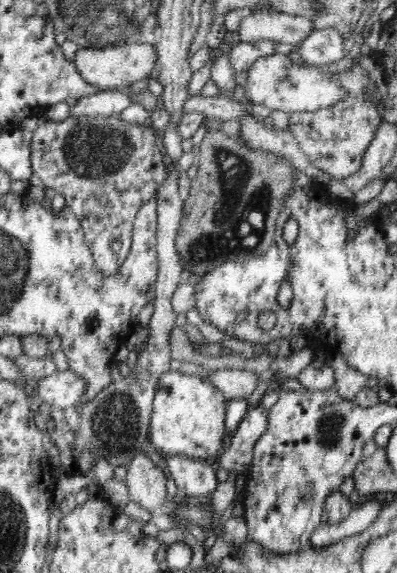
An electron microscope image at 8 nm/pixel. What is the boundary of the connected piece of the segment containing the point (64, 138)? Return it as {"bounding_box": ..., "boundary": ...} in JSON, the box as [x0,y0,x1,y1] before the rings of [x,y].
{"bounding_box":[31,114,166,275],"boundary":[[[119,114],[113,116],[100,116],[94,117],[84,116],[68,116],[64,121],[54,122],[52,120],[40,121],[38,128],[33,131],[33,139],[31,143],[31,164],[33,175],[36,180],[39,180],[45,186],[52,187],[58,194],[65,197],[65,203],[69,208],[73,208],[74,214],[80,220],[83,235],[85,236],[86,243],[92,252],[97,268],[106,275],[114,275],[118,273],[120,265],[122,265],[126,256],[129,255],[130,247],[132,245],[132,229],[137,211],[150,199],[157,197],[158,185],[165,180],[166,163],[162,156],[162,149],[156,145],[156,134],[152,127],[148,124],[134,124],[128,123],[126,120],[120,118]]]}

